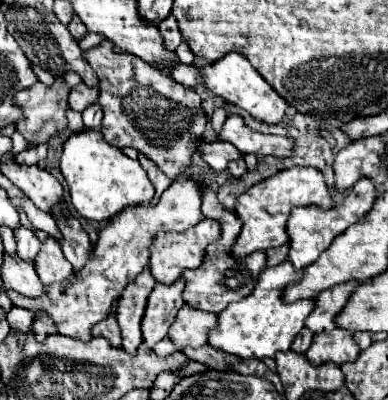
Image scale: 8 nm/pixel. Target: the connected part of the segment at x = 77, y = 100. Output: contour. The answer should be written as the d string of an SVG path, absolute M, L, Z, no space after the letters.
M84 83L76 85L70 89L70 97L68 97L68 107L72 111L84 111L88 105L92 105L98 99L98 89L96 87L88 87Z

